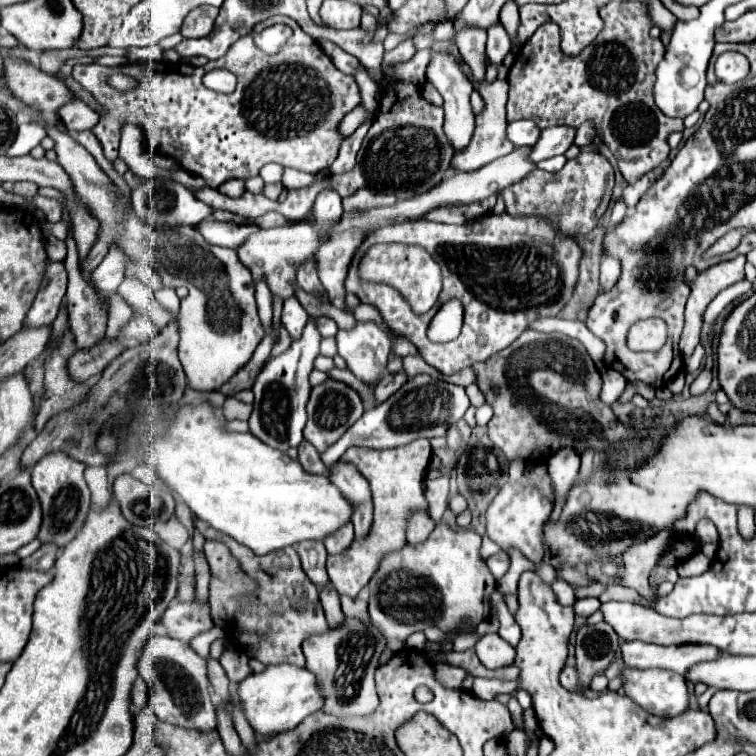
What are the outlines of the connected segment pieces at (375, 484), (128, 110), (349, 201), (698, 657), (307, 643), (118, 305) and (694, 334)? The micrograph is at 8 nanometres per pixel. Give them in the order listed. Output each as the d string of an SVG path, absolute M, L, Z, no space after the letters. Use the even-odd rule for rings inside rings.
M418 438L410 444L390 448L390 450L352 448L340 458L340 462L344 464L354 464L360 470L360 474L368 480L372 488L372 500L374 500L374 522L368 536L354 538L354 542L344 552L328 556L326 572L338 594L358 596L358 592L368 584L368 580L376 572L380 558L386 552L400 550L400 546L406 544L404 526L406 526L408 512L428 508L428 502L424 498L424 474L430 456L432 456L430 442L426 438Z
M290 18L288 26L294 30L294 36L288 40L288 44L282 48L276 56L264 56L252 42L252 34L242 36L238 42L230 46L230 50L218 58L208 62L202 68L184 64L184 62L134 62L124 64L116 68L100 66L100 64L88 64L88 66L74 66L72 76L94 94L94 98L106 108L108 116L100 118L100 126L96 126L92 132L100 140L104 154L108 160L116 158L118 142L120 142L120 124L132 122L144 128L148 142L156 146L164 156L174 158L186 172L192 172L196 176L202 176L210 188L218 188L222 182L232 178L248 178L258 176L258 170L268 162L278 162L286 168L296 168L302 172L318 174L324 168L330 168L330 164L338 156L338 130L336 126L340 120L353 110L361 101L360 90L352 75L342 74L332 60L324 54L324 50L318 46L316 40L312 40L308 34L300 30L300 26ZM208 68L226 68L238 78L238 86L232 94L218 94L214 90L208 90L202 84L202 76L208 72ZM110 74L128 74L138 80L138 88L122 94L112 90L106 84L106 78Z
M358 190L352 194L352 198L344 198L344 212L364 212L382 206L394 206L396 202L398 198L392 198L392 194L372 194L370 190Z
M638 640L622 644L622 658L628 668L638 668L638 670L662 668L682 676L686 676L688 670L700 662L718 660L720 654L722 652L716 646L702 646L702 644L658 646Z
M344 618L336 628L328 628L322 634L312 634L304 640L302 650L306 656L306 668L312 670L320 682L324 694L324 712L334 716L366 716L378 706L378 694L374 688L374 670L378 658L388 640L374 622L360 618Z
M114 294L114 298L112 298L112 316L108 318L108 330L106 330L106 338L112 338L112 336L116 336L116 332L118 332L118 328L128 320L132 316L132 310L130 310L130 306L118 296L118 294Z
M736 256L734 260L726 260L726 262L720 262L716 266L710 266L706 270L696 270L694 266L688 268L686 272L686 278L688 278L688 284L690 284L690 296L688 296L688 304L686 304L686 310L684 310L684 316L686 316L686 322L684 322L684 332L682 332L682 338L680 338L680 352L684 358L690 358L694 348L700 344L700 334L702 334L702 324L704 324L704 312L708 308L708 304L728 286L736 284L738 280L744 278L744 264L746 264L746 256Z

